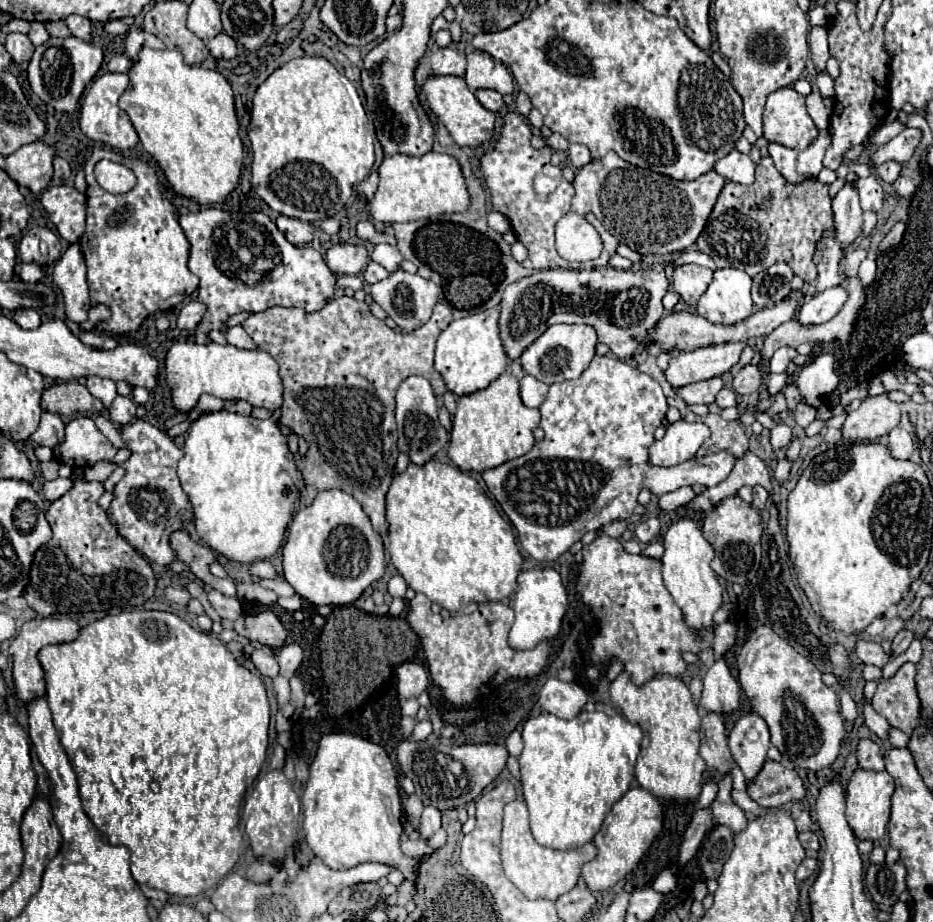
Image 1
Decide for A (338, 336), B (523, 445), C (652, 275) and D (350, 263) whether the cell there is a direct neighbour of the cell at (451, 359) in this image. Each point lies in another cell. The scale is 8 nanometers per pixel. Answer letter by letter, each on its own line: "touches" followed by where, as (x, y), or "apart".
A: touches (433, 357)
B: touches (484, 387)
C: touches (500, 335)
D: apart

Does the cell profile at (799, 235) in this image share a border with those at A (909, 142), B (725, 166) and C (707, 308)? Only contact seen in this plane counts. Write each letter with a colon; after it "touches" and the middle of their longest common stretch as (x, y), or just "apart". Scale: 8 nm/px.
A: apart
B: touches (744, 184)
C: touches (737, 269)

